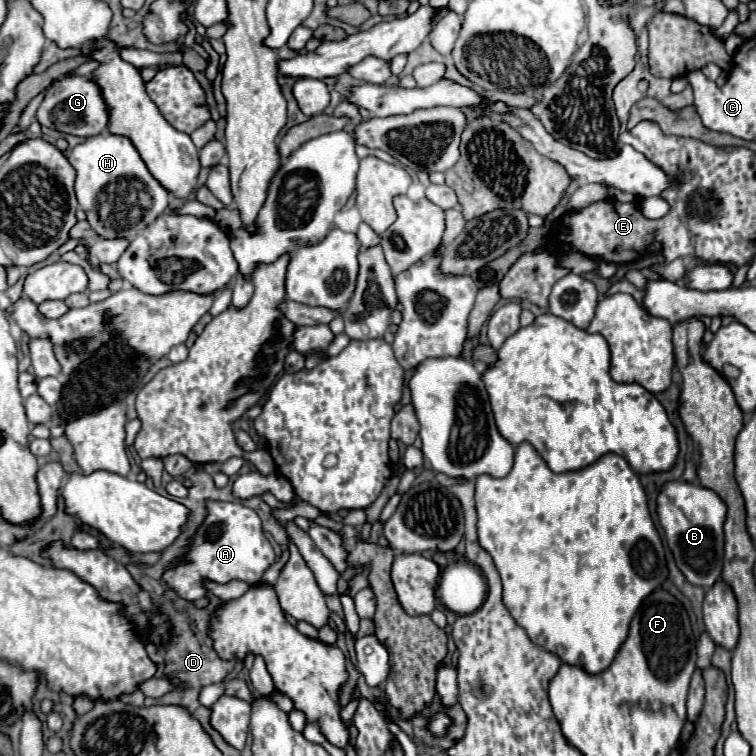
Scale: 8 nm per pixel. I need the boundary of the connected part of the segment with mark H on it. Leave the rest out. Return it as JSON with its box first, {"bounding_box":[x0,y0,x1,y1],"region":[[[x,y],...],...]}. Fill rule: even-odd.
{"bounding_box":[67,132,169,240],"region":[[[103,132],[75,146],[67,158],[77,172],[75,192],[79,206],[85,210],[87,222],[99,238],[133,240],[135,234],[139,234],[167,210],[169,192],[151,176],[129,138]],[[107,184],[113,186],[113,204],[99,204],[99,194],[103,192],[101,188]]]}

